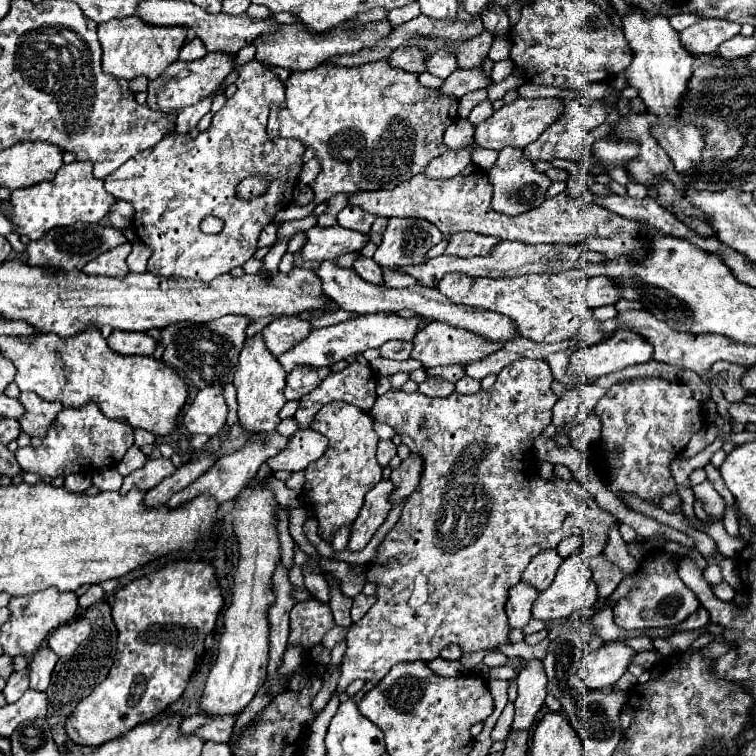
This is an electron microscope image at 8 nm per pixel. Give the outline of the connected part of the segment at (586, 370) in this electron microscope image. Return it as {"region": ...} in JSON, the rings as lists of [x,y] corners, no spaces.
{"region":[[[628,327],[616,329],[606,341],[578,349],[570,355],[570,373],[584,375],[588,381],[620,371],[630,365],[652,361],[652,345]]]}

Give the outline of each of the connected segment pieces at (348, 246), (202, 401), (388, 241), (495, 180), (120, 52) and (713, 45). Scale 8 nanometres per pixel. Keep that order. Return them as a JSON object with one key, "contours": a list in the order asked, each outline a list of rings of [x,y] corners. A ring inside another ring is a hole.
{"contours":[[[[340,225],[334,227],[312,227],[306,231],[308,241],[302,249],[302,259],[306,261],[324,261],[338,259],[344,253],[360,253],[364,245],[370,241],[368,235],[344,229]]],[[[208,385],[198,391],[190,409],[184,415],[184,427],[190,433],[204,433],[208,437],[216,435],[228,415],[228,405],[224,401],[222,385]]],[[[390,219],[374,261],[388,269],[426,263],[426,253],[442,239],[442,233],[424,219]]],[[[504,147],[500,151],[500,157],[496,165],[488,171],[488,177],[494,185],[492,207],[494,211],[506,213],[506,215],[520,215],[524,211],[530,211],[532,207],[538,207],[546,199],[546,189],[552,183],[544,173],[538,173],[532,161],[524,159],[522,149],[516,149],[516,147]]],[[[140,17],[110,19],[98,25],[98,37],[102,45],[102,69],[118,79],[136,79],[140,75],[158,79],[162,71],[178,61],[178,53],[186,39],[186,27],[152,27]]],[[[702,19],[680,33],[682,45],[694,55],[714,55],[718,45],[740,32],[741,26],[724,19]]]]}

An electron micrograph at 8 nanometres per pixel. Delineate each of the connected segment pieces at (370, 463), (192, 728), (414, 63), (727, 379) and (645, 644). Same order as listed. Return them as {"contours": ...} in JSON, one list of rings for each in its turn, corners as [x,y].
{"contours":[[[[340,401],[324,405],[310,427],[324,433],[330,445],[328,451],[306,469],[304,501],[312,503],[316,509],[314,514],[320,523],[320,537],[332,541],[338,527],[354,523],[364,503],[364,495],[382,479],[382,467],[376,461],[378,437],[364,411]]],[[[198,713],[194,717],[186,717],[182,721],[182,731],[188,733],[196,733],[198,737],[206,739],[206,741],[216,741],[216,743],[228,743],[234,731],[234,723],[236,723],[238,715],[204,715]]],[[[406,41],[404,45],[400,45],[396,51],[392,51],[390,55],[390,65],[392,67],[400,67],[404,71],[412,71],[412,73],[424,73],[424,59],[428,57],[424,51],[424,47],[420,47],[418,43]]],[[[720,361],[720,363],[714,363],[712,369],[708,371],[708,381],[712,385],[716,385],[730,403],[742,401],[744,397],[748,397],[748,391],[742,387],[742,373],[746,369],[748,367],[740,367],[740,365],[728,363],[728,361]]],[[[642,637],[642,639],[620,639],[624,643],[628,643],[634,651],[650,651],[652,649],[652,639],[650,637]]]]}

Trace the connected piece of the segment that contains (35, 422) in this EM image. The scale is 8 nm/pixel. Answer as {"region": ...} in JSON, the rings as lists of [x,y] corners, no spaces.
{"region":[[[20,393],[18,401],[24,405],[24,415],[18,419],[22,431],[30,437],[44,439],[62,405],[58,401],[42,401],[34,393]]]}

